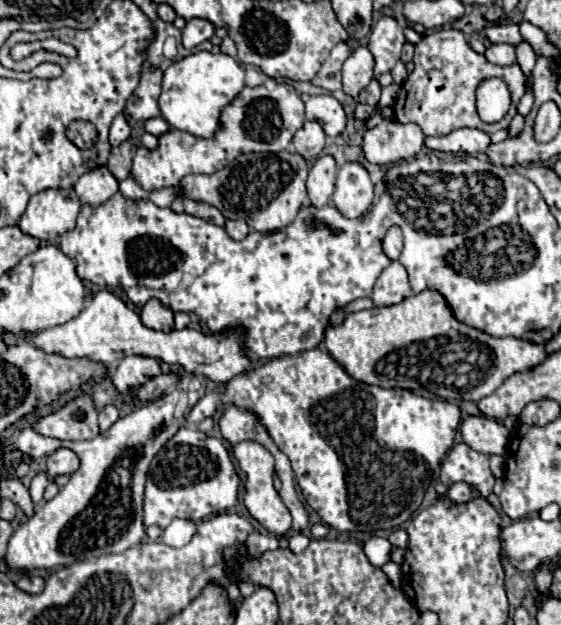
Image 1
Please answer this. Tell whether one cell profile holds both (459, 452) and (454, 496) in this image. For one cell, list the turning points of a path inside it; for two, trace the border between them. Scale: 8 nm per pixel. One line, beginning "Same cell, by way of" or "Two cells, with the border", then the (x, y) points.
Two cells, with the border (448, 487), (450, 487), (452, 484), (456, 484), (456, 482), (465, 482), (466, 484), (468, 484), (469, 487), (472, 487), (472, 490), (475, 494)

